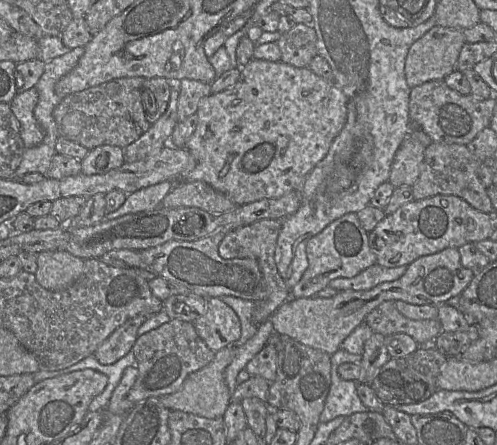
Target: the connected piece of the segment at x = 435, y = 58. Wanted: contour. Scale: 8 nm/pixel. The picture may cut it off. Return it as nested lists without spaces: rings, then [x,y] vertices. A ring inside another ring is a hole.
[[[436,25],[411,45],[405,61],[405,77],[410,88],[432,80],[443,80],[457,69],[460,51],[467,42],[463,30]]]

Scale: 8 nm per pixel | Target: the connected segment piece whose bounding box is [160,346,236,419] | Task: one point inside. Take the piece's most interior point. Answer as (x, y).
(204, 392)

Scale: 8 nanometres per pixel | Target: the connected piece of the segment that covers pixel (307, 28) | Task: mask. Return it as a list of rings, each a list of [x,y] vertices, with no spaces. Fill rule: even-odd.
[[[296,23],[277,41],[281,62],[296,68],[308,68],[311,60],[318,55],[316,42],[316,32],[311,25]]]

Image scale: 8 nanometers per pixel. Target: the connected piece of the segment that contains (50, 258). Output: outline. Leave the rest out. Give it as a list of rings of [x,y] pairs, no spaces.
[[[64,250],[43,251],[36,254],[37,282],[51,291],[60,291],[70,287],[81,275],[84,259]]]

